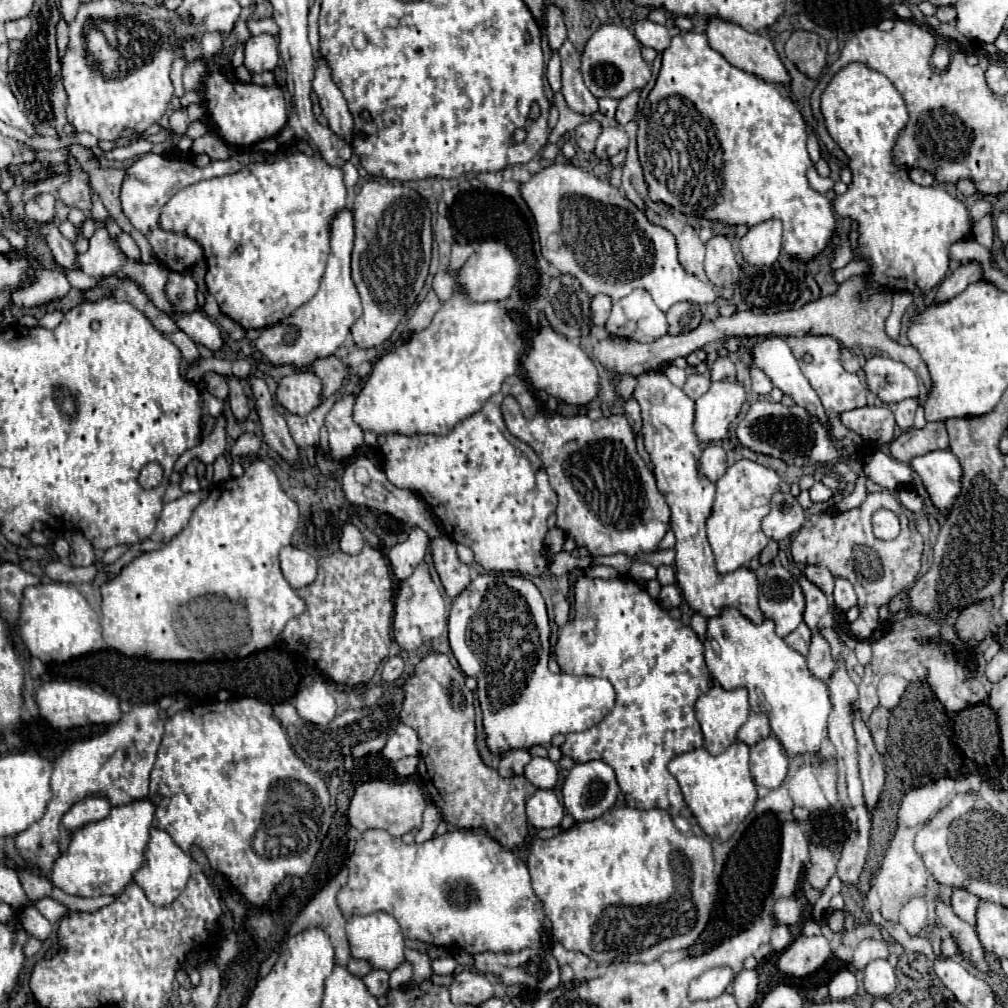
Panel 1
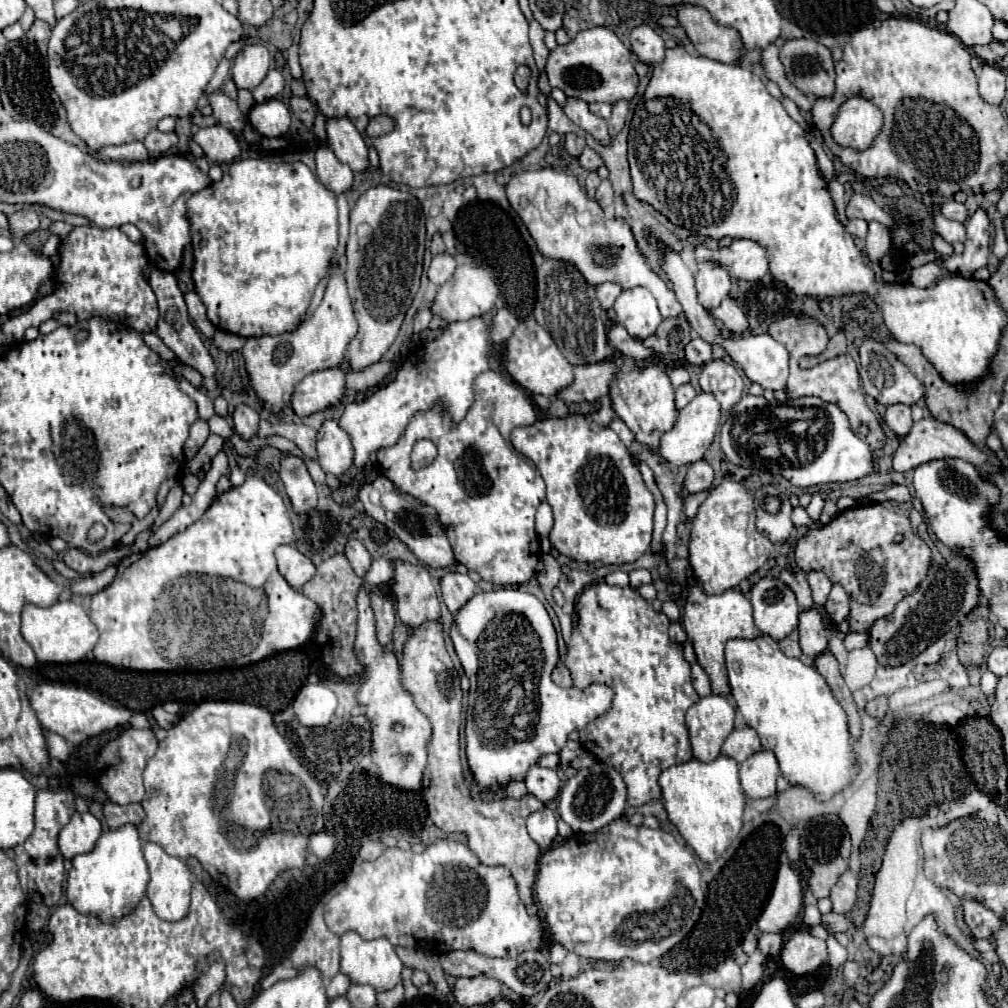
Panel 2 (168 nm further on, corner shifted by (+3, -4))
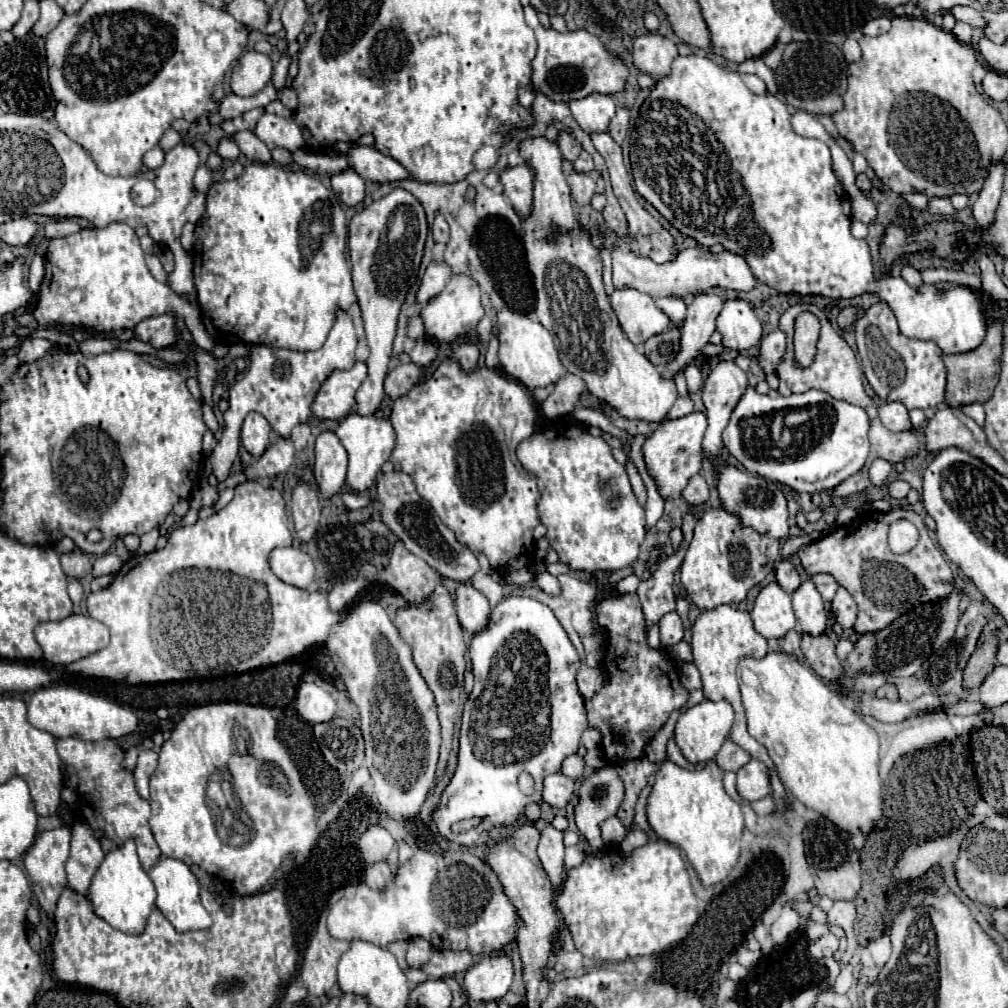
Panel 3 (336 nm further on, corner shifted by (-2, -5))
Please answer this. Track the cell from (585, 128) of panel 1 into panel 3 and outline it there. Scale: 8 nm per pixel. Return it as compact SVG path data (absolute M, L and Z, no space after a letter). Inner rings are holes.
M562 131L558 135L558 147L560 147L564 159L568 159L568 161L576 161L576 157L582 151L582 145L576 141L576 137L570 135L570 133L566 133L566 131Z

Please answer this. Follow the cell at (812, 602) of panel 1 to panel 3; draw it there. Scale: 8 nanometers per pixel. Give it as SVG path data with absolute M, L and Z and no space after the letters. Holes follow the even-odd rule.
M780 561L776 565L776 581L786 593L794 593L802 585L802 577L790 561Z

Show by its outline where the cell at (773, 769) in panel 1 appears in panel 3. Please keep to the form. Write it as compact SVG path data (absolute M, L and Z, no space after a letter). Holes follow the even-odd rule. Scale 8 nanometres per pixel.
M758 759L748 761L748 765L744 765L744 769L740 769L736 775L738 775L736 787L742 799L752 803L764 799L770 793L770 771L762 761Z

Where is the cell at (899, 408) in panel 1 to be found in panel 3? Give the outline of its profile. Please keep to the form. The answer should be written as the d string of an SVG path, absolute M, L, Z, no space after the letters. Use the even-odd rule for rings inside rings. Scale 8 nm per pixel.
M900 401L886 403L878 411L880 411L880 419L882 419L886 429L890 429L894 433L896 431L910 431L912 429L912 421L910 421L908 409Z

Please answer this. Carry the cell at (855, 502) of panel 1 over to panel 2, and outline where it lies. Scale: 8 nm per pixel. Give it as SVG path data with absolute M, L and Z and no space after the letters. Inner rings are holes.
M897 484L884 491L874 492L865 499L873 502L895 500L898 503L906 503L911 501L911 494L905 485Z

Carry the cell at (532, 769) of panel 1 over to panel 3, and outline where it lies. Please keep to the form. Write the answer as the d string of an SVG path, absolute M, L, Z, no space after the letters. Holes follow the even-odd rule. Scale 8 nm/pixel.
M552 773L544 779L542 801L552 807L566 807L574 795L574 781L562 773Z

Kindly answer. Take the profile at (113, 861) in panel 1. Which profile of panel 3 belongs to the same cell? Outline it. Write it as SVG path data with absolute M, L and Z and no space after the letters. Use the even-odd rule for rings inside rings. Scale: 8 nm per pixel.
M128 839L122 847L112 849L104 861L100 863L100 867L96 869L92 881L90 881L90 889L88 889L88 901L94 909L94 913L104 919L110 927L124 931L124 933L142 933L148 913L154 909L154 901L156 901L156 891L154 891L154 883L148 877L148 873L144 871L138 853L136 853L136 845L132 839Z

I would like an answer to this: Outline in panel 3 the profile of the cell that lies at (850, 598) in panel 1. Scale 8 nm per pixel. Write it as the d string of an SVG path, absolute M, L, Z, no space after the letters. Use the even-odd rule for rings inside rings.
M838 587L838 591L836 591L836 597L832 601L832 613L834 613L836 621L844 629L852 629L854 627L854 621L856 621L856 603L854 603L852 595L844 587Z

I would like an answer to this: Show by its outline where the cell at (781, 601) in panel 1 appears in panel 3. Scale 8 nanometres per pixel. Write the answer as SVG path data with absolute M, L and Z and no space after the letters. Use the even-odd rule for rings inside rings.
M778 583L766 585L754 601L752 621L754 621L754 629L762 637L766 639L784 637L790 629L796 627L792 597Z

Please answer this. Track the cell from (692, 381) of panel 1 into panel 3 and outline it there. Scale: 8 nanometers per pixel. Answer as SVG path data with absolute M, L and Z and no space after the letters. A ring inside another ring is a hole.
M684 395L684 397L678 397L678 399L676 399L676 403L672 405L668 417L670 417L670 419L678 419L678 417L684 417L684 415L688 415L688 413L692 413L692 411L694 411L694 403L692 403L690 395Z

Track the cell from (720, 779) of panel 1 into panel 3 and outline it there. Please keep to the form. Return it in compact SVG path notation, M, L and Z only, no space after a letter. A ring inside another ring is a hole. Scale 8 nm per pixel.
M666 761L656 773L656 783L646 807L648 821L656 835L686 853L686 859L704 885L720 883L732 871L740 853L744 815L740 805L726 795L722 779L724 771L716 761L706 763L702 771L686 771Z

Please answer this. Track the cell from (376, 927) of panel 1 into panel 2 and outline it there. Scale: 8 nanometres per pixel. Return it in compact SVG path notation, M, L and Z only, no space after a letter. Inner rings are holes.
M347 932L341 936L341 972L353 982L353 984L371 984L377 992L385 992L387 988L393 988L401 982L401 970L403 964L395 954L395 946L385 940L363 940L355 932Z

